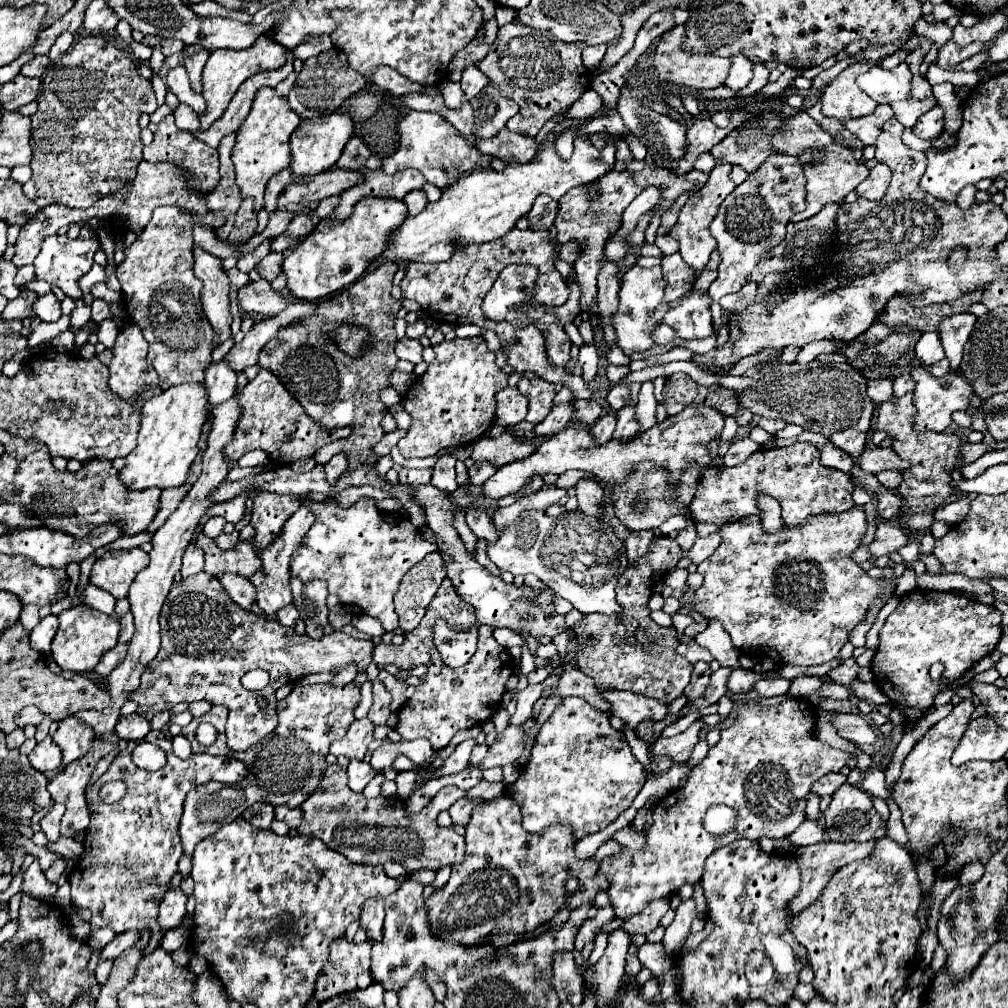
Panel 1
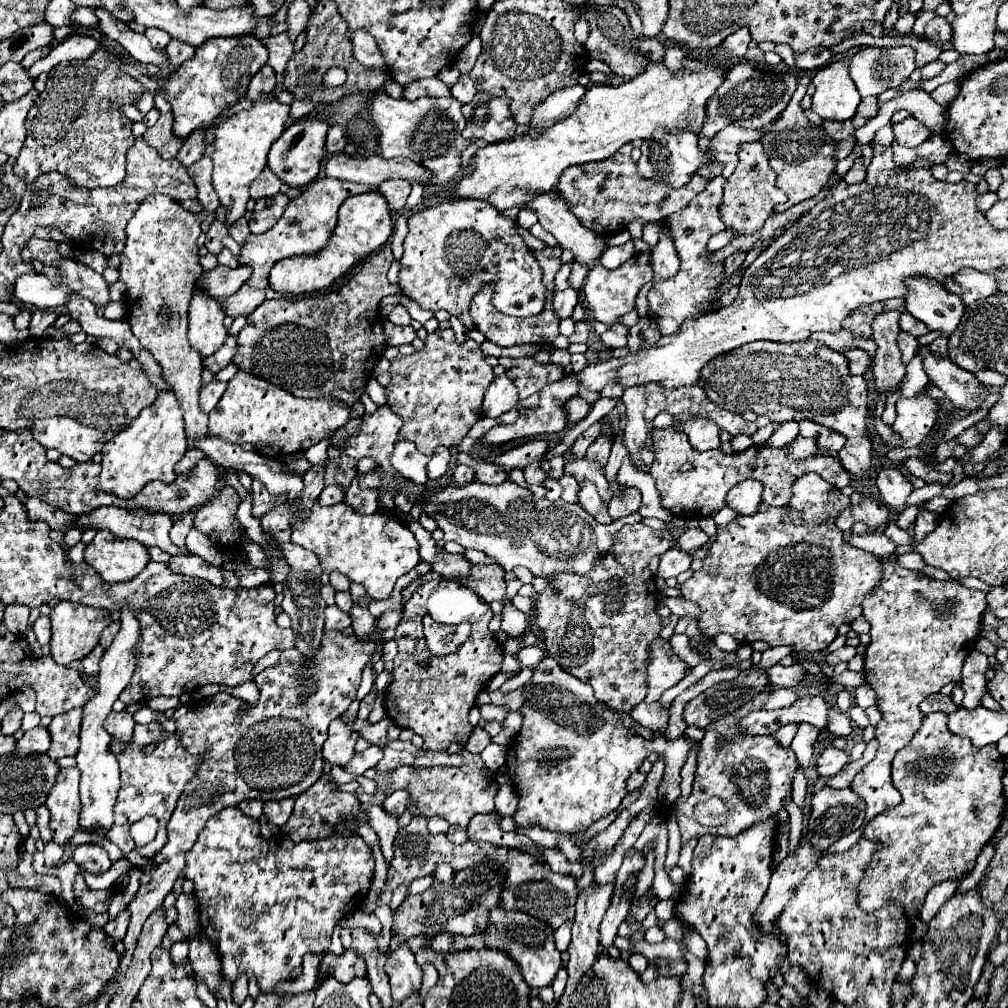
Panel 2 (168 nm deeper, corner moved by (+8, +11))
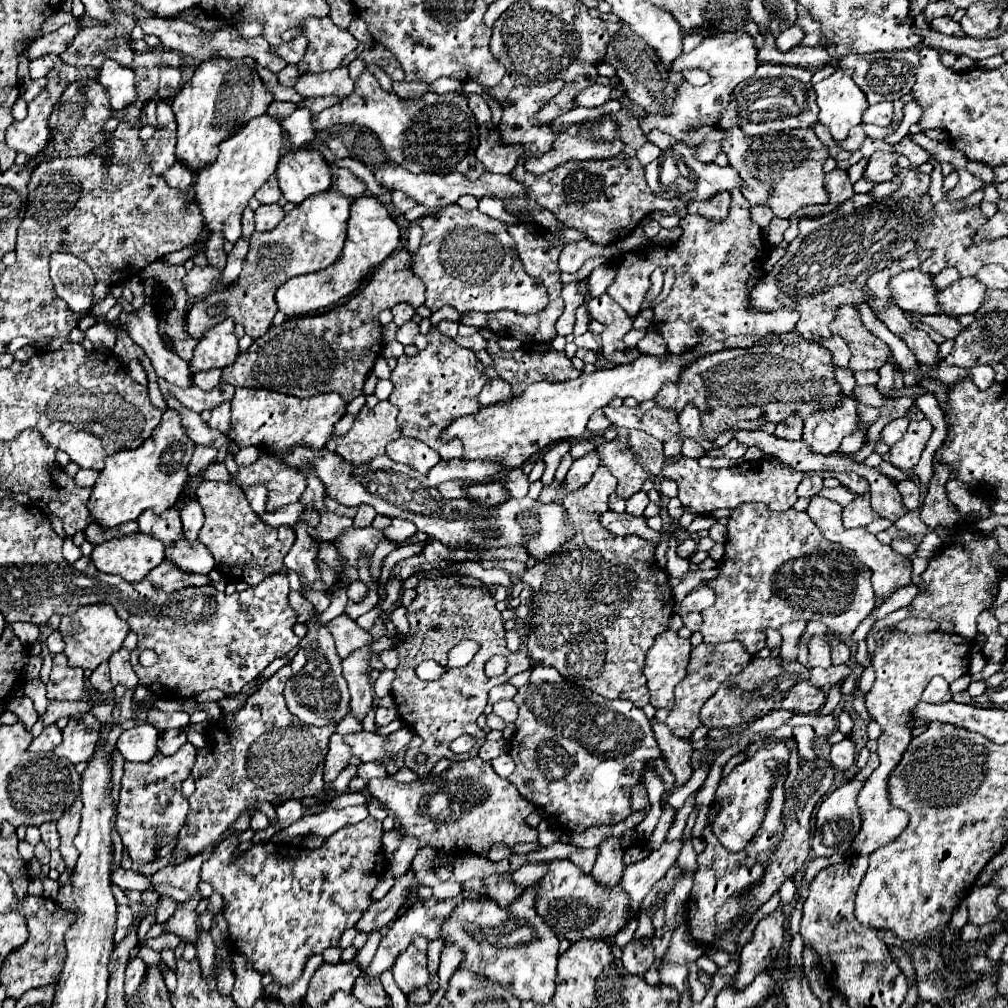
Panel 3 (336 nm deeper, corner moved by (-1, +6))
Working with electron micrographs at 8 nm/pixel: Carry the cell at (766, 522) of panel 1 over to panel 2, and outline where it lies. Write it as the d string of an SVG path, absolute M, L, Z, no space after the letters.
M742 481L730 489L726 495L726 507L734 509L738 515L754 515L760 505L762 487L756 481Z

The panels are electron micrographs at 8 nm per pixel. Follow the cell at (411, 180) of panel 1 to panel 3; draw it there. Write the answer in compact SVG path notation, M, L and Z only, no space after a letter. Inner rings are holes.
M325 190L323 194L317 194L315 198L307 198L307 202L301 202L291 212L287 212L287 216L273 230L253 232L249 242L249 252L243 264L243 272L239 274L235 288L229 292L211 294L205 300L195 302L187 314L187 332L195 340L199 340L209 326L225 318L233 318L237 324L245 326L245 334L249 334L253 340L263 336L277 312L275 296L273 296L275 290L285 280L299 274L319 272L339 258L347 236L349 206L351 200L341 196L339 190ZM219 302L225 304L225 312L217 316L209 316L207 308Z

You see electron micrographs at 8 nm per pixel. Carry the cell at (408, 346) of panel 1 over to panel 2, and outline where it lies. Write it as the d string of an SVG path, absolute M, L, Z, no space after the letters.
M384 321L384 335L386 335L386 343L394 345L394 347L400 347L404 343L412 343L416 339L416 331L412 325L398 327L398 325L392 325L390 321Z

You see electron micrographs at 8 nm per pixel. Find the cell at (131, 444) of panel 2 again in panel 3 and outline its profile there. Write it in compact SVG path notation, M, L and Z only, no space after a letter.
M167 408L151 438L147 438L135 450L119 450L105 460L105 468L101 470L101 476L95 482L93 494L87 502L91 520L103 528L113 528L117 524L135 520L143 510L161 514L163 510L171 508L179 500L183 484L189 478L187 464L193 450L195 444L189 442L187 432L181 426L179 412Z

